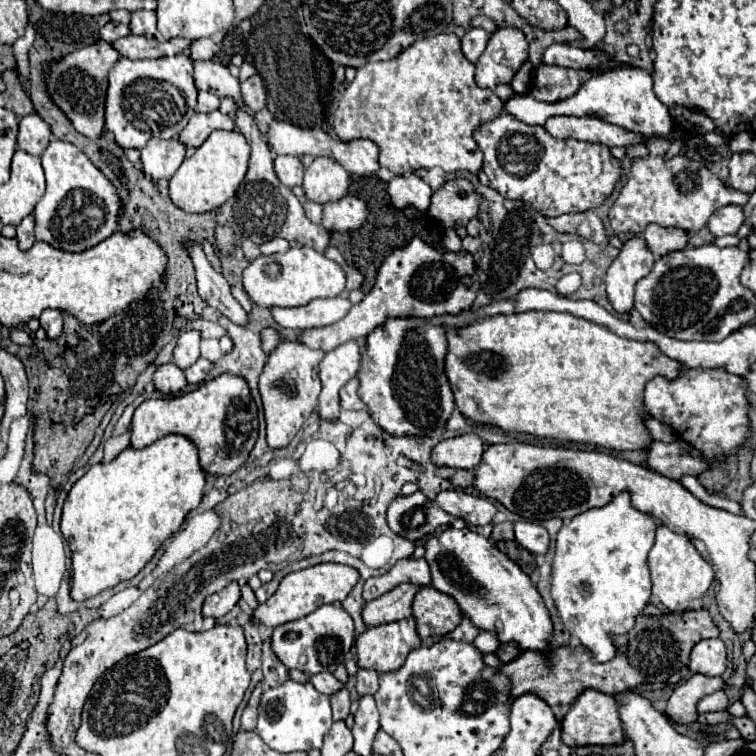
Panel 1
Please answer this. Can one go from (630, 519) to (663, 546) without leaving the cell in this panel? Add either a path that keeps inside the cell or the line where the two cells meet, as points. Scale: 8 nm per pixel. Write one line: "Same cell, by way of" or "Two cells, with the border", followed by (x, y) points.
Two cells, with the border (651, 603), (652, 580), (650, 568), (648, 565), (648, 553), (650, 552), (650, 549), (654, 546), (655, 534), (657, 531), (658, 523)

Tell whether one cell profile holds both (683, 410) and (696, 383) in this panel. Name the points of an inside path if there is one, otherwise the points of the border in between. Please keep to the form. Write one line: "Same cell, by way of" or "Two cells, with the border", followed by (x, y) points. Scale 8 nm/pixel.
Same cell, by way of (696, 391)

